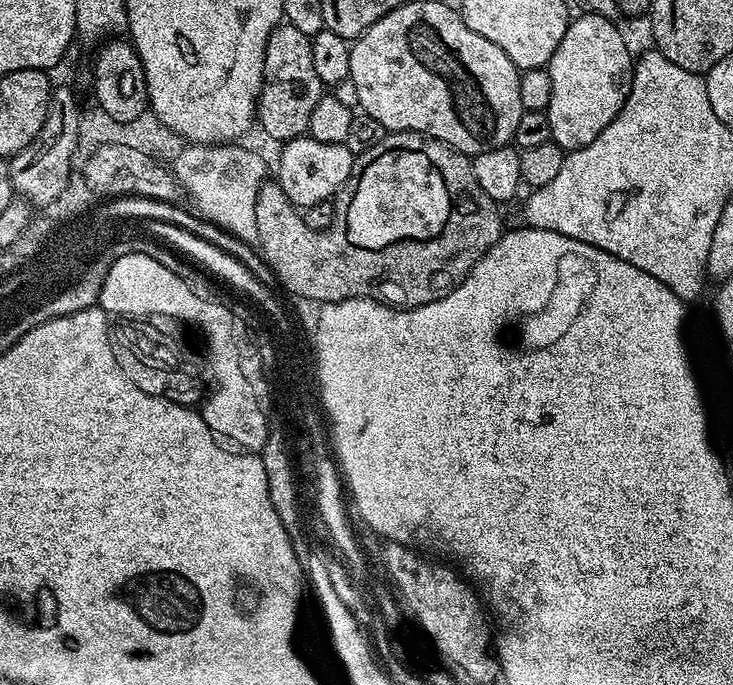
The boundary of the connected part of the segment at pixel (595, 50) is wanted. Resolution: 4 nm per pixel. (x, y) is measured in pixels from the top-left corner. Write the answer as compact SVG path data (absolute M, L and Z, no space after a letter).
M592 12L569 23L546 67L550 74L550 102L546 111L551 141L565 153L573 152L594 142L610 126L618 110L622 110L632 85L634 56L628 53L623 34L606 17Z

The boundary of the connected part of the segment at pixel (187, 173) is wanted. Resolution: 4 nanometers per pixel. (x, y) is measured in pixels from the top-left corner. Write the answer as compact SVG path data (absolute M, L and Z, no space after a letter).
M189 143L179 155L178 159L170 164L171 171L175 173L183 195L192 199L191 207L203 219L211 220L225 232L231 232L239 240L245 242L255 241L258 234L258 226L254 218L254 206L256 205L256 189L265 183L264 160L256 152L248 148L239 148L239 143L230 144L194 144Z

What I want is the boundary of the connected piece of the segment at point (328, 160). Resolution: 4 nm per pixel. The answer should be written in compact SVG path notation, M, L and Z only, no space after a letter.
M303 135L293 140L283 141L280 152L280 165L276 168L275 179L286 194L289 205L303 210L314 206L314 202L332 200L336 193L350 178L353 155L349 148L342 144L318 142L313 136Z

